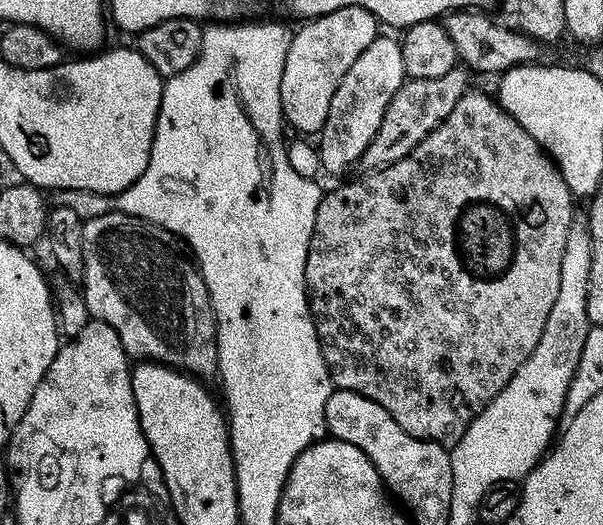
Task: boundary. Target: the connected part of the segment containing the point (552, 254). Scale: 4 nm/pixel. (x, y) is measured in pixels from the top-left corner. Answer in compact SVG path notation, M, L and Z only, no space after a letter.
M475 92L464 94L462 100L458 100L454 112L450 112L450 116L446 116L444 123L438 128L434 128L434 132L430 132L430 136L426 136L426 140L417 144L412 153L394 164L381 166L380 169L365 173L363 176L365 178L356 178L353 182L348 182L345 186L330 191L329 194L327 191L321 197L318 212L314 216L314 232L310 236L308 245L304 279L308 289L308 309L312 312L312 319L318 332L320 351L326 360L328 375L332 378L332 385L335 389L358 392L362 396L374 400L374 404L382 404L382 408L386 408L386 412L390 412L392 419L406 432L410 432L410 436L424 438L427 442L436 442L439 446L451 448L456 445L458 440L462 440L466 428L470 428L470 424L484 411L486 404L490 404L490 400L494 400L494 396L498 392L502 392L502 388L506 388L506 384L510 384L514 372L518 372L518 368L522 368L522 364L526 364L530 352L534 352L534 348L538 348L538 340L542 340L542 328L546 328L550 308L554 308L554 300L558 300L558 284L562 284L562 252L566 252L568 233L574 228L574 221L572 222L574 196L569 192L566 180L560 174L559 168L536 143L534 136L530 136L530 132L526 132L526 128L522 128L522 124L518 124L518 120L510 117L493 95L491 98L488 94L475 94Z

